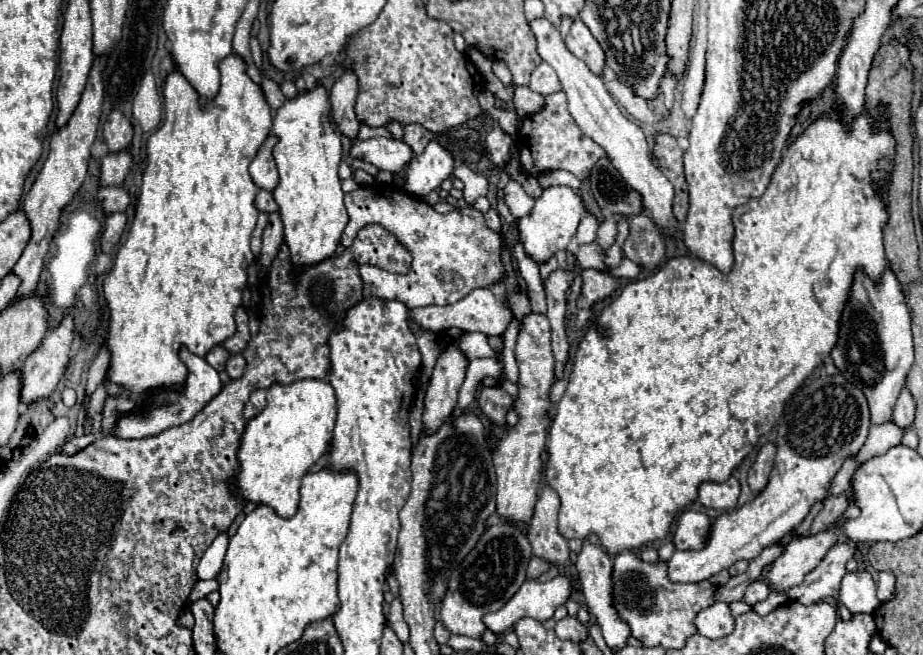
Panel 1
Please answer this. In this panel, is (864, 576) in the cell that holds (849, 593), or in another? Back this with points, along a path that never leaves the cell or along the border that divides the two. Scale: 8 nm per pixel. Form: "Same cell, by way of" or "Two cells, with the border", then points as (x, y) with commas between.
Same cell, by way of (858, 585)

